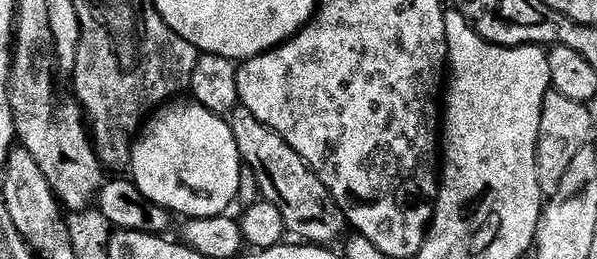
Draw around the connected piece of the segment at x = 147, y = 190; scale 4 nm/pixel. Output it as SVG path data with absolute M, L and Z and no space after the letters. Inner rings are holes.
M170 100L148 115L133 144L131 181L147 200L167 208L174 215L185 214L186 219L214 218L225 214L228 206L237 202L239 172L243 165L239 144L235 144L233 130L222 115L203 108L198 102L181 101L185 100Z

